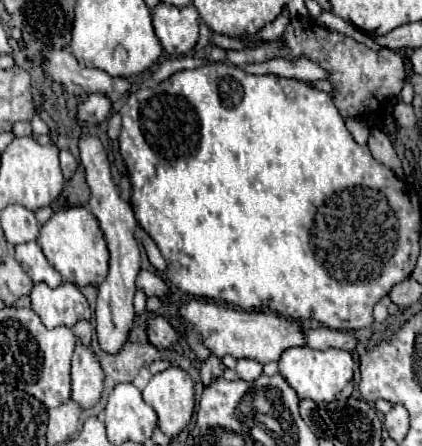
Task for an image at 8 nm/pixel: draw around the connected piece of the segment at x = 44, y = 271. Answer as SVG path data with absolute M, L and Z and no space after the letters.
M24 243L16 247L16 259L22 265L22 269L30 275L30 279L34 283L46 283L52 289L60 287L64 281L60 277L60 273L46 261L42 249L38 243Z

